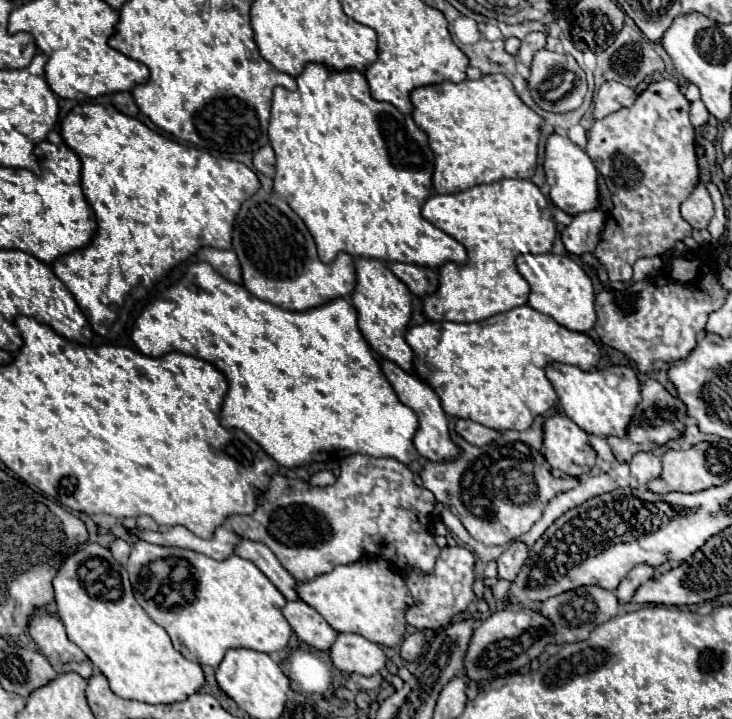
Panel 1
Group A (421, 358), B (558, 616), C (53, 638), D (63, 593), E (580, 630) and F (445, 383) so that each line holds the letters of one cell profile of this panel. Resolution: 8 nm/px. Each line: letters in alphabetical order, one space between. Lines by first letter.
A F
B E
C
D

